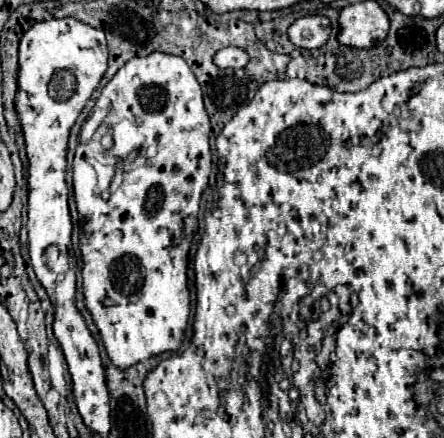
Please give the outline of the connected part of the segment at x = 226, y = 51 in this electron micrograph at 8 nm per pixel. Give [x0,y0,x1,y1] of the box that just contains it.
[216,47,248,69]

